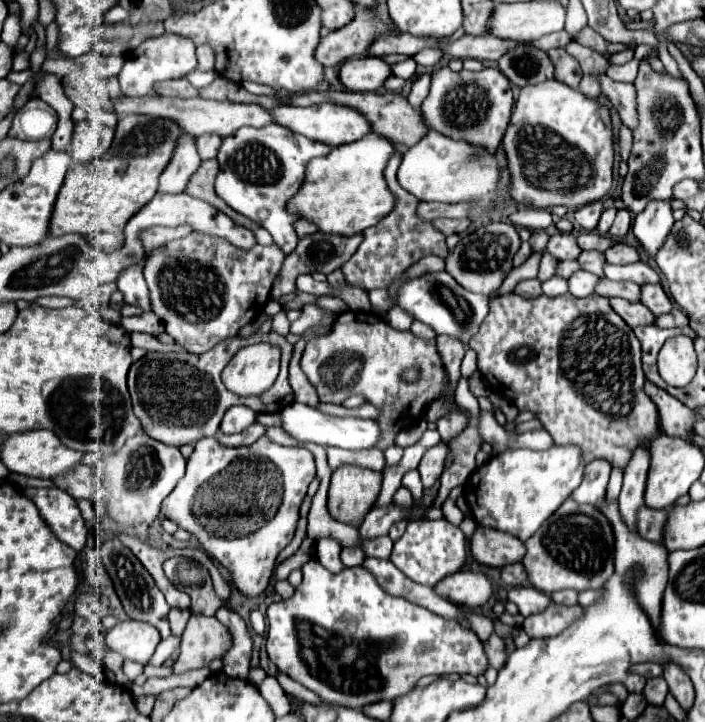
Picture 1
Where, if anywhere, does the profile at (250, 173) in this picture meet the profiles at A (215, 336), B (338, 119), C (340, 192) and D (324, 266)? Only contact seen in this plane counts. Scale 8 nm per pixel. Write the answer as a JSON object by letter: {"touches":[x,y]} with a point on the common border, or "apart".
{"A":{"touches":[280,249]},"B":{"touches":[302,135]},"C":{"touches":[301,183]},"D":{"touches":[293,250]}}

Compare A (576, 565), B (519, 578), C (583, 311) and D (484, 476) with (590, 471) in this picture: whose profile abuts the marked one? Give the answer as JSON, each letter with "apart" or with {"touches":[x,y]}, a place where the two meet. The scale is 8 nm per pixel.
{"A":{"touches":[583,503]},"B":"apart","C":{"touches":[601,457]},"D":{"touches":[581,481]}}

